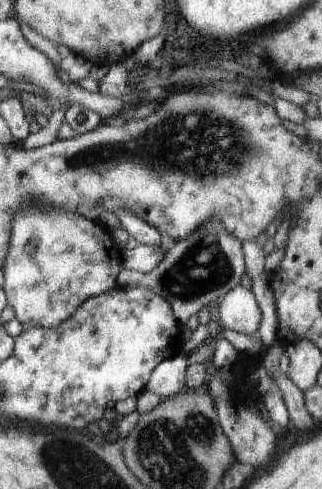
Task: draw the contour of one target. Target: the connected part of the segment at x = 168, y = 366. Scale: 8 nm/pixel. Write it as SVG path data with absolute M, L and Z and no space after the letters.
M180 353L159 363L151 373L144 391L152 391L162 399L172 397L186 388L187 355Z

